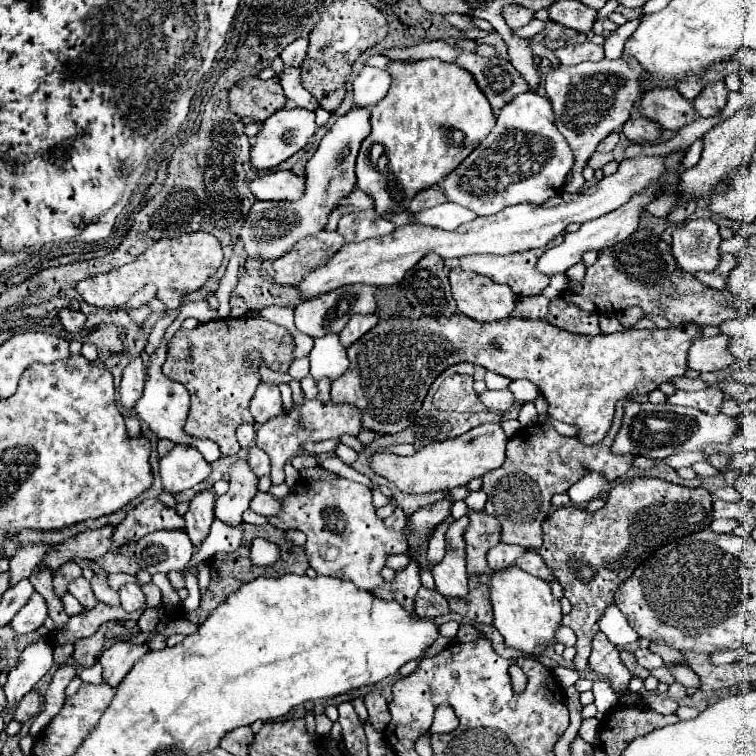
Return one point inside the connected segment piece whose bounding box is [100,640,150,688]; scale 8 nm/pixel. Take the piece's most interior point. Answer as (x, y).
(116, 660)

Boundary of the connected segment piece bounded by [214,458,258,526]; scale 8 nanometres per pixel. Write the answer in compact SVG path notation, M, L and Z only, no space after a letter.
M240 458L230 472L230 490L216 498L214 514L228 526L238 526L242 522L244 510L248 510L250 500L256 496L258 478L246 464L246 458Z

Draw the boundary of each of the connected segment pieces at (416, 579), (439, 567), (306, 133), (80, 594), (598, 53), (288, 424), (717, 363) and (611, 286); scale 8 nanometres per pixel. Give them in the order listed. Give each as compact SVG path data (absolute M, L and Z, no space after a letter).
M412 560L412 564L406 570L398 570L394 582L386 582L376 596L382 596L382 600L396 600L414 616L414 598L420 588L420 574L418 574L418 564Z
M462 516L450 524L446 532L446 556L432 568L432 576L436 582L436 592L444 598L466 598L468 596L468 580L466 580L466 544L462 544L462 536L470 524L468 516Z
M292 108L292 110L278 110L276 114L272 114L270 118L264 120L262 130L256 136L256 142L250 148L250 166L254 170L272 170L278 164L282 164L284 160L288 160L292 154L296 154L298 150L302 150L308 140L314 136L316 132L316 122L314 122L314 112L304 110L304 108Z
M78 578L78 580L70 582L68 592L82 604L84 610L92 610L98 604L98 600L96 600L96 596L94 596L94 592L90 588L90 582L86 578Z
M584 42L584 44L574 44L574 46L564 46L554 52L564 66L574 66L580 62L598 62L604 58L604 46Z
M328 380L318 382L318 390L320 392L314 400L306 398L302 408L292 408L290 412L284 412L278 418L268 420L256 432L256 446L262 448L270 456L270 462L272 462L272 472L270 472L272 484L282 484L284 482L284 464L290 460L290 456L296 456L300 452L300 446L306 440L318 442L318 440L326 440L326 438L338 438L340 434L356 436L362 430L358 408L348 406L348 404L340 404L340 406L332 404L330 382Z
M724 334L706 338L700 336L688 350L688 368L696 372L716 372L734 362L734 356L726 350L728 338Z
M636 230L622 244L600 250L598 260L586 270L584 280L570 284L564 298L588 312L596 310L600 314L616 314L630 306L640 306L650 316L666 316L674 326L686 322L718 326L722 320L740 314L734 308L730 292L706 288L694 276L680 274L674 266L670 246L648 230Z

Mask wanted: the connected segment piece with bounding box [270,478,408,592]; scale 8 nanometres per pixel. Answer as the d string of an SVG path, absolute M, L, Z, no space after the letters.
M346 478L334 482L298 480L282 502L284 510L272 516L270 524L276 528L298 528L308 536L306 556L318 574L344 578L372 592L384 584L380 570L386 566L388 556L408 552L406 534L388 528L384 520L376 516L372 492L364 484Z

